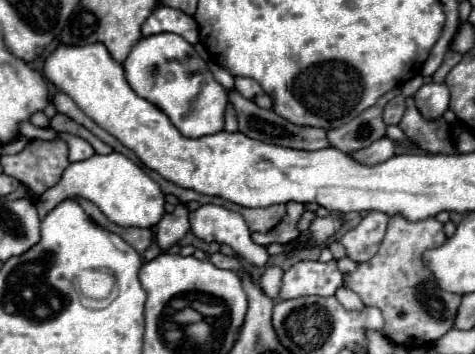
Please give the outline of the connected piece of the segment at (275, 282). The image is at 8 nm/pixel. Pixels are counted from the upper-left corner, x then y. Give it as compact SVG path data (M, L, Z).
M271 266L271 268L267 268L267 272L261 276L259 286L263 288L263 292L265 292L269 298L275 298L275 296L277 296L277 290L281 288L281 274L283 274L281 268Z

